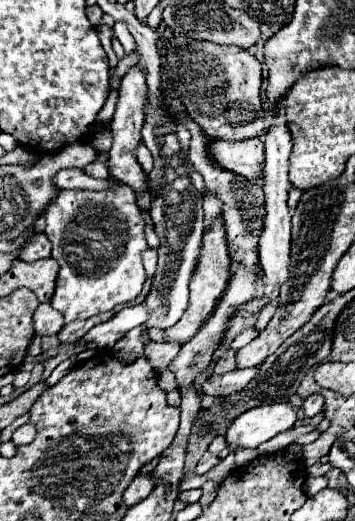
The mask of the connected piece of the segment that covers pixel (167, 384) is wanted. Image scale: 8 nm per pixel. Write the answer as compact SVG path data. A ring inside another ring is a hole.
M164 370L162 374L158 374L158 386L164 390L164 392L170 392L170 390L176 390L176 382L174 382L174 374L170 374L170 370Z

